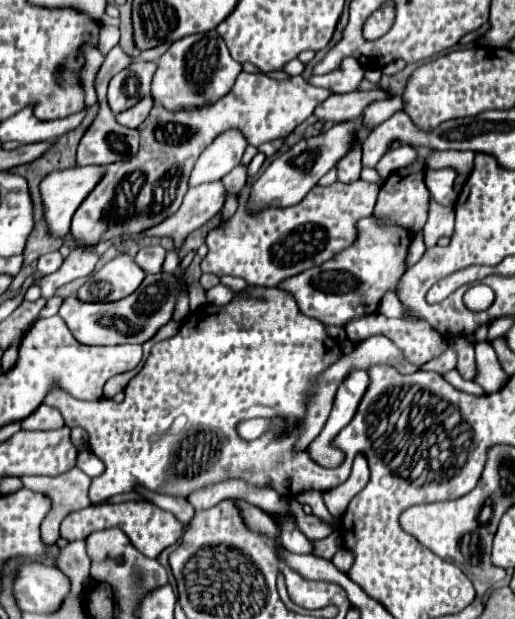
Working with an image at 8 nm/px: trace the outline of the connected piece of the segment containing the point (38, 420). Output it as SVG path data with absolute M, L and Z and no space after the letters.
M43 404L37 408L37 412L31 412L27 420L23 420L25 430L57 430L63 426L65 426L65 420L61 412L57 412L57 408L49 408Z

